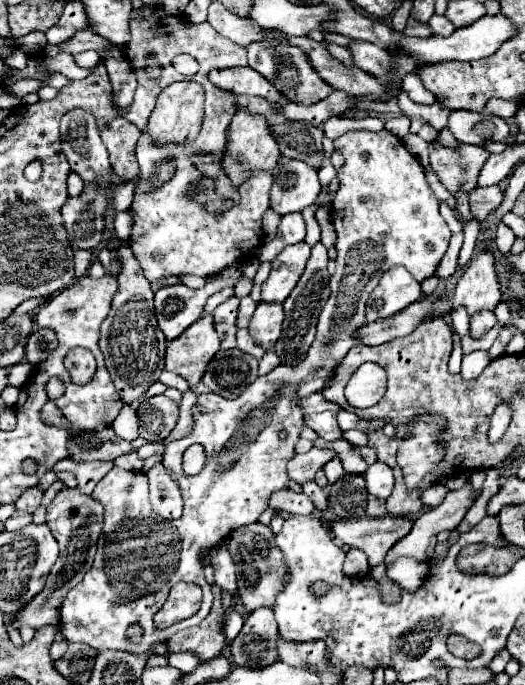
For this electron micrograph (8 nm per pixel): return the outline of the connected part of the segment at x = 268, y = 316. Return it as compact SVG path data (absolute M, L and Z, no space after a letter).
M258 303L248 329L256 343L260 343L266 349L272 349L274 343L280 339L282 321L284 321L282 303Z

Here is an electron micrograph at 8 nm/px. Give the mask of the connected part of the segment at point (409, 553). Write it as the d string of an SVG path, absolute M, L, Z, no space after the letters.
M468 481L462 489L450 491L450 493L444 497L444 501L442 501L436 509L430 509L430 511L422 513L422 515L414 521L414 527L412 527L410 535L404 537L404 539L400 539L400 541L392 547L392 551L386 555L386 565L390 565L390 563L392 563L394 559L398 559L398 557L416 557L418 561L428 561L428 559L432 559L432 553L434 553L434 547L436 547L436 535L438 535L440 531L444 531L444 529L450 529L450 531L452 531L454 527L458 527L458 523L464 519L466 511L474 505L474 501L478 499L480 493L482 493L482 491L476 491L476 489L470 485L470 481Z

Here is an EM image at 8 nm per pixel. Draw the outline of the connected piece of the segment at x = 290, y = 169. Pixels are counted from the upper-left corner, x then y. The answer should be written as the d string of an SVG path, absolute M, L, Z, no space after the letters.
M280 157L278 167L274 169L274 185L270 191L270 207L284 215L292 211L302 211L312 205L322 191L318 181L318 171L296 159Z

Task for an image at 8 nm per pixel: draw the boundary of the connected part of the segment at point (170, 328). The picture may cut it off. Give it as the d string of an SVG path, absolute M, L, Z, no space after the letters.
M232 265L228 269L224 269L220 275L216 275L214 279L206 279L206 285L202 289L190 289L186 285L170 285L170 287L162 287L158 293L156 293L156 317L158 317L158 327L162 329L162 333L166 335L168 341L176 339L178 335L182 335L202 313L204 309L204 303L210 295L214 295L216 291L220 291L222 287L228 287L228 285L236 285L236 281L240 279L242 275L242 269L240 265Z

